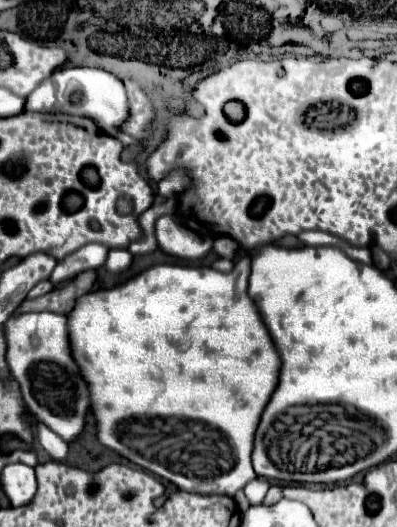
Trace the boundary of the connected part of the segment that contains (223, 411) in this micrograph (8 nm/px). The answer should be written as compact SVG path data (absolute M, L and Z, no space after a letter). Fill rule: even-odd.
M248 256L238 258L234 270L228 274L208 266L163 263L140 272L138 276L132 276L130 280L114 288L84 294L76 300L72 312L68 312L70 350L74 362L78 364L80 376L88 386L90 410L96 418L98 442L186 492L224 494L234 498L238 490L242 490L250 480L256 478L256 472L250 464L252 440L260 422L260 414L276 388L280 362L272 338L266 326L262 326L258 308L246 294L248 276ZM170 416L184 422L202 422L212 432L216 430L216 436L222 436L210 440L214 442L214 462L206 462L206 466L210 468L208 476L186 474L188 462L180 462L180 472L174 472L168 458L164 462L164 452L168 450L162 450L158 446L120 442L120 424L126 424L128 420L152 420ZM212 466L220 468L220 472L212 474Z

